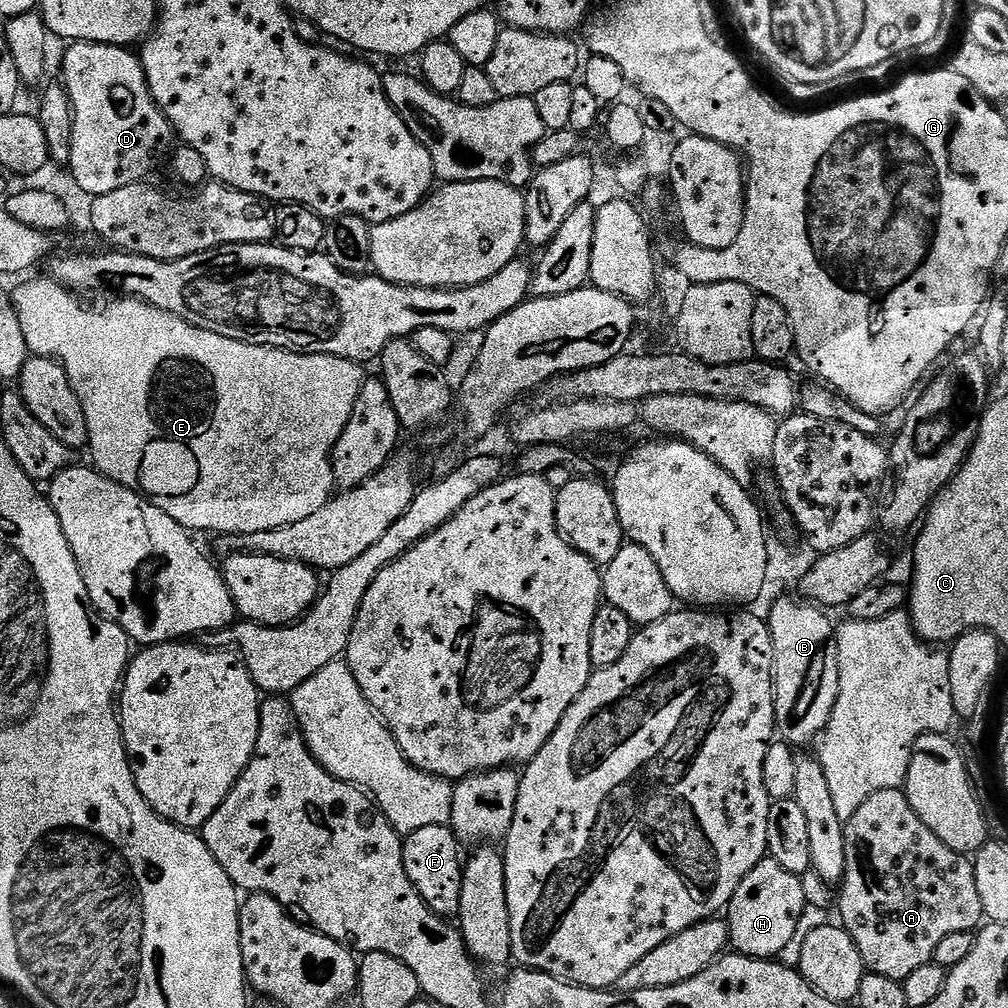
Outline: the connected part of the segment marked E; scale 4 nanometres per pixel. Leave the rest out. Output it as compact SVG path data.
M52 278L24 284L14 292L18 320L25 334L29 353L43 354L59 360L70 378L74 394L78 394L78 402L82 402L82 414L86 414L88 427L86 448L87 451L92 451L91 463L96 471L126 485L127 488L137 489L143 495L154 498L156 505L166 510L166 514L170 514L174 522L196 534L258 534L262 530L290 526L290 522L302 522L302 518L310 518L310 514L322 510L322 506L326 506L326 502L332 499L334 481L330 453L352 413L362 383L362 375L360 376L359 370L356 369L359 367L353 361L328 356L324 352L273 348L267 344L226 338L222 334L198 328L187 320L172 316L160 308L155 308L153 304L145 304L143 300L135 298L113 299L116 301L101 312L83 308L75 299L79 300L63 284Z

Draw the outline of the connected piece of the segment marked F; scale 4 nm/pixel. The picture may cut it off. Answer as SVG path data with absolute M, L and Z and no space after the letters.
M449 825L425 826L422 830L414 830L414 834L403 837L404 849L402 862L406 866L406 878L418 890L418 894L439 916L456 918L460 914L460 899L462 898L462 845L460 840L452 833Z

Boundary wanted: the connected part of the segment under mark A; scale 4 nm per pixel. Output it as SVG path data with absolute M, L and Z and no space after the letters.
M901 789L878 790L878 794L870 794L870 798L866 798L866 802L862 802L862 806L858 806L854 818L850 818L845 823L844 837L846 838L846 870L844 879L838 888L839 923L850 934L850 938L854 938L854 946L858 946L858 954L862 954L862 962L867 971L902 982L907 976L914 974L914 970L918 970L918 966L933 963L932 955L934 950L938 950L938 942L942 942L942 938L963 932L975 933L985 923L982 898L978 898L975 863L965 853L950 850L950 846L946 846L946 842L942 842L942 838L938 838L938 834L934 834L934 830L930 830L930 826L926 826L926 822L922 822L922 818L918 818L918 814L914 814L907 796Z

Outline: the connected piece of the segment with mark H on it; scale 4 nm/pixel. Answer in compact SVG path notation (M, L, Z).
M771 858L760 860L758 866L754 866L746 878L742 878L738 890L734 890L734 898L728 903L726 923L731 947L739 955L752 956L756 960L779 957L779 952L786 951L791 946L792 939L793 944L797 939L804 912L806 913L803 879L790 874L790 870L778 866L778 862Z

